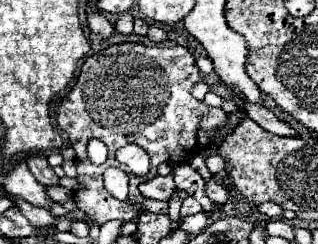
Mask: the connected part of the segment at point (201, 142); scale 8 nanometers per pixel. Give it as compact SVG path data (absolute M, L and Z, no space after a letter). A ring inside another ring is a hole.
M120 43L120 45L110 45L100 53L90 55L82 69L80 69L80 77L76 81L76 85L72 87L72 91L62 99L60 107L58 107L58 127L66 133L70 147L76 151L76 169L78 175L76 179L84 185L82 191L78 191L74 195L74 201L78 203L78 207L98 225L108 223L110 220L118 220L123 222L133 221L136 215L142 210L137 207L138 203L142 203L146 198L138 193L138 185L144 183L146 179L152 179L156 175L156 169L160 163L170 163L170 165L180 165L180 163L190 163L192 157L202 155L208 145L220 145L224 141L222 135L218 135L218 129L224 127L226 121L226 113L218 107L210 107L204 101L198 101L192 95L192 87L196 83L202 81L202 75L196 67L196 59L190 53L190 49L182 47L182 45L174 45L174 47L156 47L156 45L142 45L142 43ZM88 139L100 139L106 147L108 147L108 161L104 165L92 165L88 155L86 155L86 143ZM128 143L136 143L140 147L146 149L146 153L150 155L150 173L146 177L136 177L130 173L130 169L126 165L120 165L122 171L126 171L130 175L130 193L126 201L118 201L114 199L108 191L104 191L102 185L102 173L108 167L116 167L116 147L128 145Z

